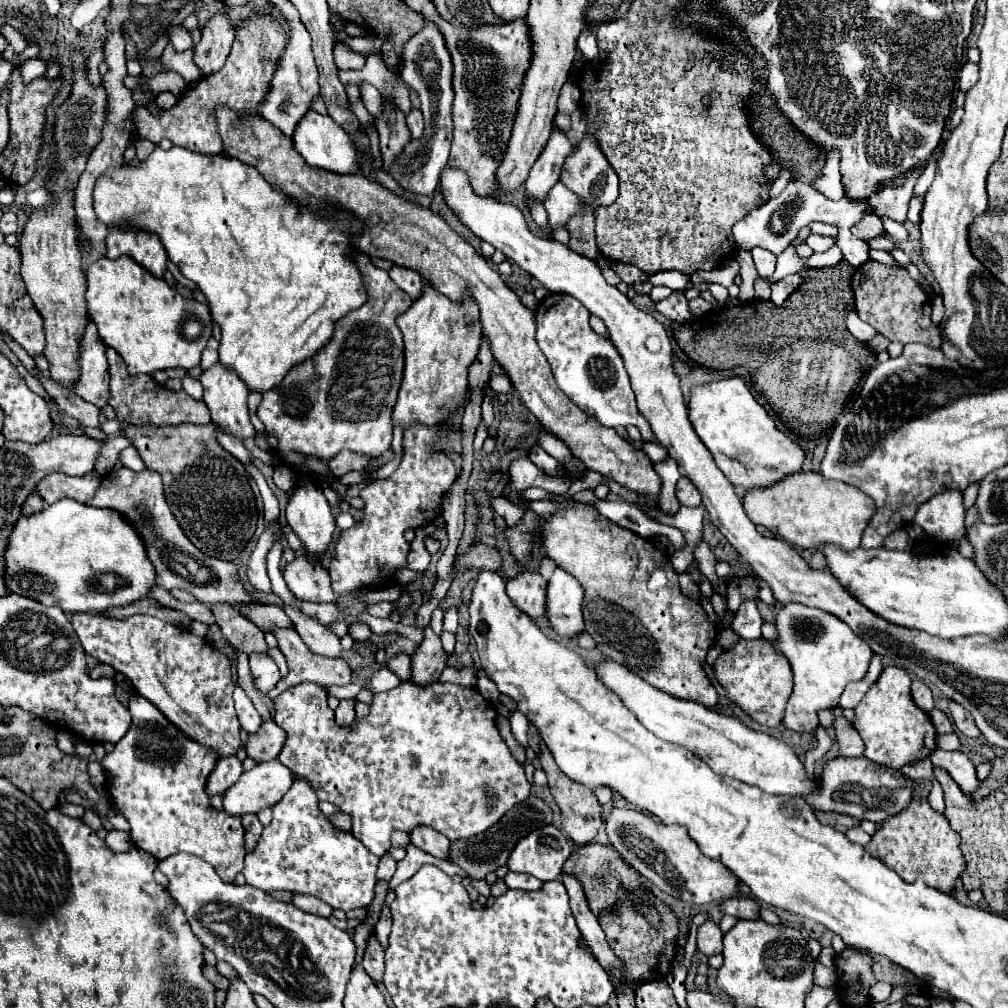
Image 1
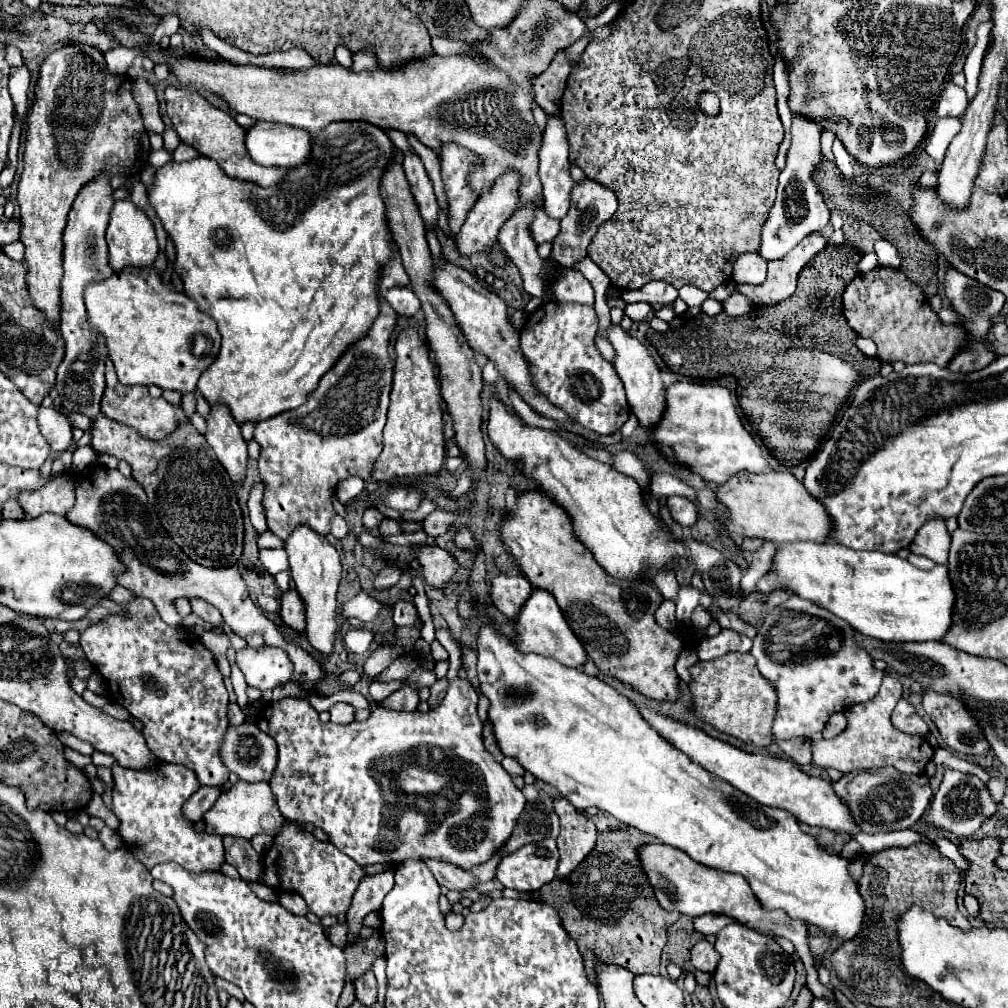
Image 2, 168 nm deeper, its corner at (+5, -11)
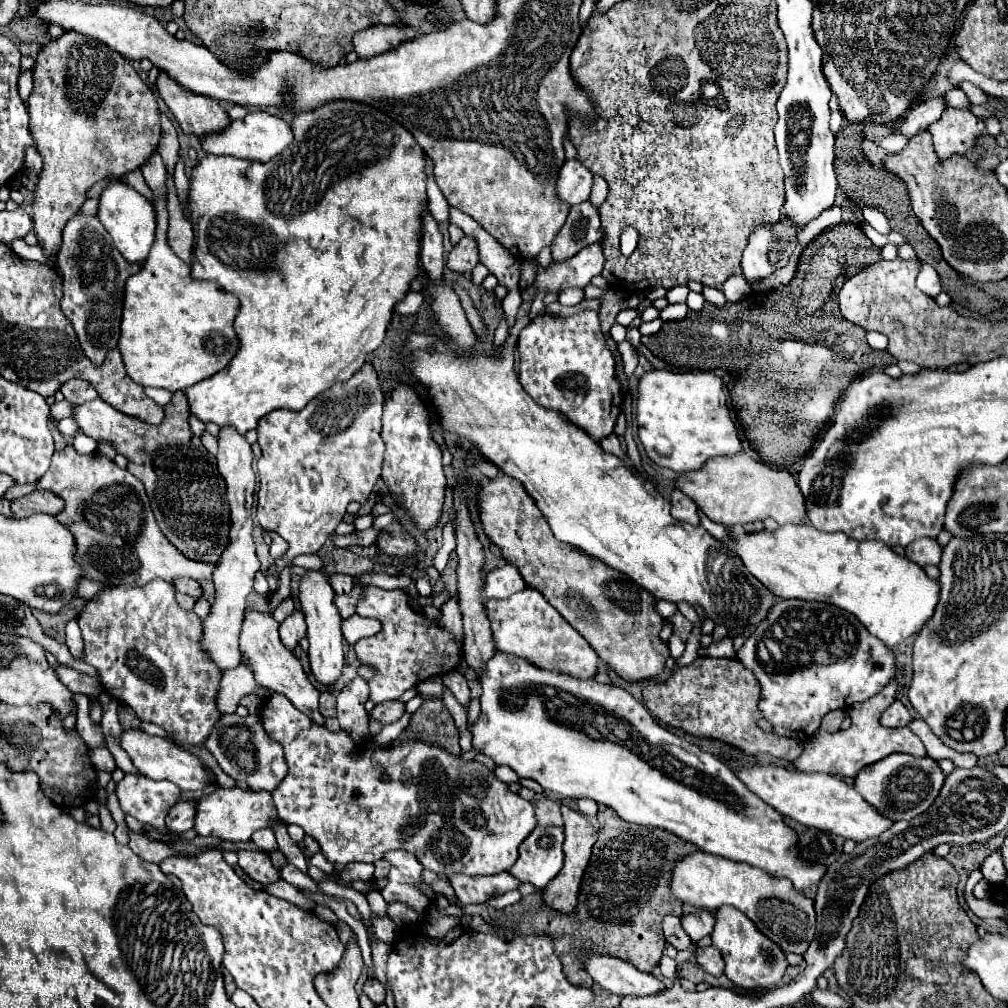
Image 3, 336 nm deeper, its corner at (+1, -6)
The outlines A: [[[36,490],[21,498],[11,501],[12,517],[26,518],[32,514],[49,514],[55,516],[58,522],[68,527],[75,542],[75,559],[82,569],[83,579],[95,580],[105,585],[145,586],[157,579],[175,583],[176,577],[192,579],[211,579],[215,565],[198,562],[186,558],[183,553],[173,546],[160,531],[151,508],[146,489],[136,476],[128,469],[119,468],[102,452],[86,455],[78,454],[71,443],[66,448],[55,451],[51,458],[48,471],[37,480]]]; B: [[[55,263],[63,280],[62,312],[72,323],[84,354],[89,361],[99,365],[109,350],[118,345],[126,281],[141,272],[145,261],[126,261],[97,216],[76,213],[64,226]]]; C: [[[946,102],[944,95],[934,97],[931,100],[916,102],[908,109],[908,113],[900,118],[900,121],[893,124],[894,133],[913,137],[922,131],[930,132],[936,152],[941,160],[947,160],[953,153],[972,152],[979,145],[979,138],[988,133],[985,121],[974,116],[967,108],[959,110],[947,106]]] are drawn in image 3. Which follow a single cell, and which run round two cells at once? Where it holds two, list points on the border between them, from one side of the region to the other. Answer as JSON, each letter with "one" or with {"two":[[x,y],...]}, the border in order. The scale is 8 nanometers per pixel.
{"A":{"two":[[36,490],[49,490],[63,501],[63,508],[56,516]]},"B":"one","C":{"two":[[947,106],[942,115],[933,121],[927,127],[927,130]]}}

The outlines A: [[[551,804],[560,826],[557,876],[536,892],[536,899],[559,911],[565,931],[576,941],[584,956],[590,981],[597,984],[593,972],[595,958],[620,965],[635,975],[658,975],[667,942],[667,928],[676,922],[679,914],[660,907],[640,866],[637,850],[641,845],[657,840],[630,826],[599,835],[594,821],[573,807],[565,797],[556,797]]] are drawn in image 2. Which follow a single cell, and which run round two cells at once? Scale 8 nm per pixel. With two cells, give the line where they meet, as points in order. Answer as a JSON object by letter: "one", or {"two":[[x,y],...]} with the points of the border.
{"A":{"two":[[599,835],[596,838],[595,845],[587,855],[566,876],[563,878],[556,876]]}}

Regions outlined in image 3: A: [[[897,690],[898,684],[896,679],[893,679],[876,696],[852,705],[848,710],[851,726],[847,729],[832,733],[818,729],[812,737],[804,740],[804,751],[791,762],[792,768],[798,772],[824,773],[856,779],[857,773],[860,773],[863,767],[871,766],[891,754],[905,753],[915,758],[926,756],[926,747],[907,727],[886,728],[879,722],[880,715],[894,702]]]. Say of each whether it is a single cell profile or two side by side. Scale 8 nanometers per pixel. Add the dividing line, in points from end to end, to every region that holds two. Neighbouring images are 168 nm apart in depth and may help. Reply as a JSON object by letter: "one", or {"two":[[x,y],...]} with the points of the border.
{"A":"one"}

